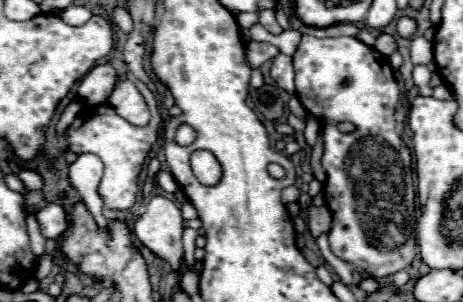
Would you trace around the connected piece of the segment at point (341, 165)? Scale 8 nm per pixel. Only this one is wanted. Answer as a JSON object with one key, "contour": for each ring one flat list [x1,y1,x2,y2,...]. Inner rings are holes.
{"contour":[[302,35,302,41,294,53,294,71,298,99,308,113,316,115,324,123,322,165,328,173,324,183,324,199,332,213,332,227,328,231,332,253,364,269,376,279,408,267,416,257,412,151,394,131,394,111,400,99,400,87,388,59,356,37,318,39,312,35],[340,121,350,121,354,131,340,133,336,127]]}

